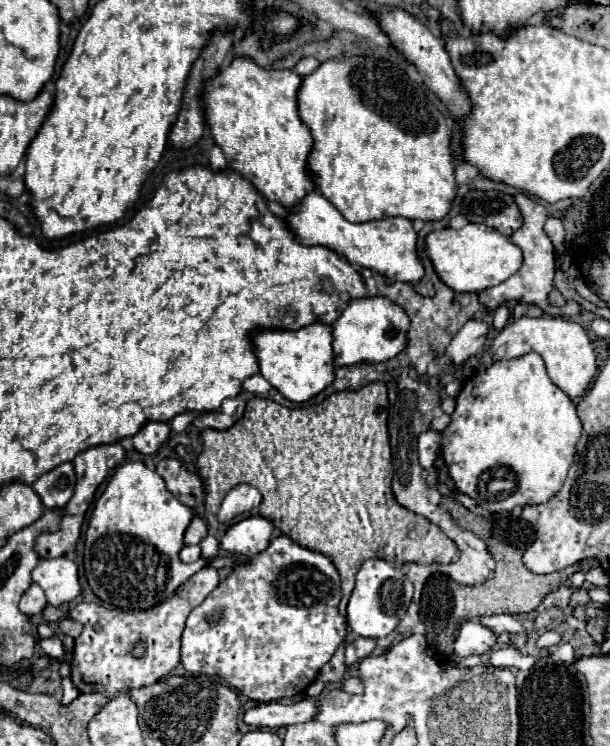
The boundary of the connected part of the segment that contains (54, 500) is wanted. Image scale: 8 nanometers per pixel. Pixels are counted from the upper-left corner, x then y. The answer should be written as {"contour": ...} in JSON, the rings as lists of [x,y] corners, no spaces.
{"contour":[[[72,463],[58,465],[56,469],[44,473],[32,485],[32,489],[42,497],[42,503],[46,509],[64,507],[74,495],[74,487],[76,487],[76,473]]]}

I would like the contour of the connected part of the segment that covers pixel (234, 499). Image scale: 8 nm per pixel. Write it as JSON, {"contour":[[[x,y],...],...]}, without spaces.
{"contour":[[[238,485],[224,497],[218,519],[220,521],[232,521],[234,517],[258,507],[260,503],[262,503],[262,493],[256,487]]]}

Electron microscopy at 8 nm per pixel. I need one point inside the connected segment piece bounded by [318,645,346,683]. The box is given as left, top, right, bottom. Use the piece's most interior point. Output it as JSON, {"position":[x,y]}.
{"position":[333,672]}

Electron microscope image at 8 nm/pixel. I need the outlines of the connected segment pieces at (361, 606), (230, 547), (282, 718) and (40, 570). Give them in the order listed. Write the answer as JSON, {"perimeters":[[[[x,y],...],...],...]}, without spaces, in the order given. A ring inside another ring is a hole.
{"perimeters":[[[[368,559],[356,575],[356,587],[348,601],[348,627],[360,637],[386,637],[390,635],[412,601],[412,583],[404,577],[400,569],[394,569],[382,559]],[[380,589],[380,591],[378,591]]],[[[248,517],[224,533],[220,545],[228,553],[240,553],[240,555],[256,555],[264,551],[272,539],[272,529],[274,525],[266,521],[264,517]]],[[[304,699],[292,705],[282,705],[278,701],[272,701],[272,703],[264,703],[246,711],[244,723],[252,727],[260,727],[260,729],[264,727],[278,729],[278,727],[288,727],[294,723],[304,723],[312,719],[316,711],[318,711],[316,699]]],[[[66,555],[56,559],[42,559],[32,571],[32,579],[44,589],[50,605],[70,603],[80,595],[76,563]]]]}

